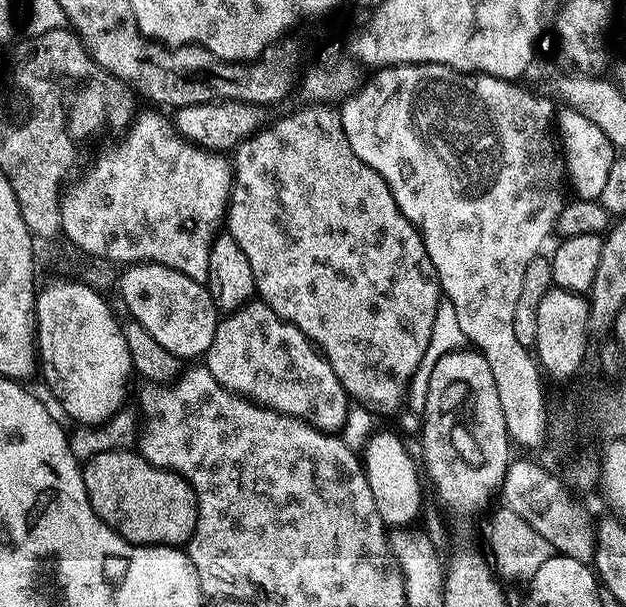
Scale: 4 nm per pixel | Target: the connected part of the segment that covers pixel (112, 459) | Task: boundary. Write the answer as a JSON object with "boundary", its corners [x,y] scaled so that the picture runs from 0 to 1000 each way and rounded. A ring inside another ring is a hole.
{"boundary":[[[219,741],[174,743],[136,758],[131,769],[141,825],[187,881],[217,901],[283,901],[302,896],[313,871],[316,827],[300,792],[275,774],[246,769]]]}

